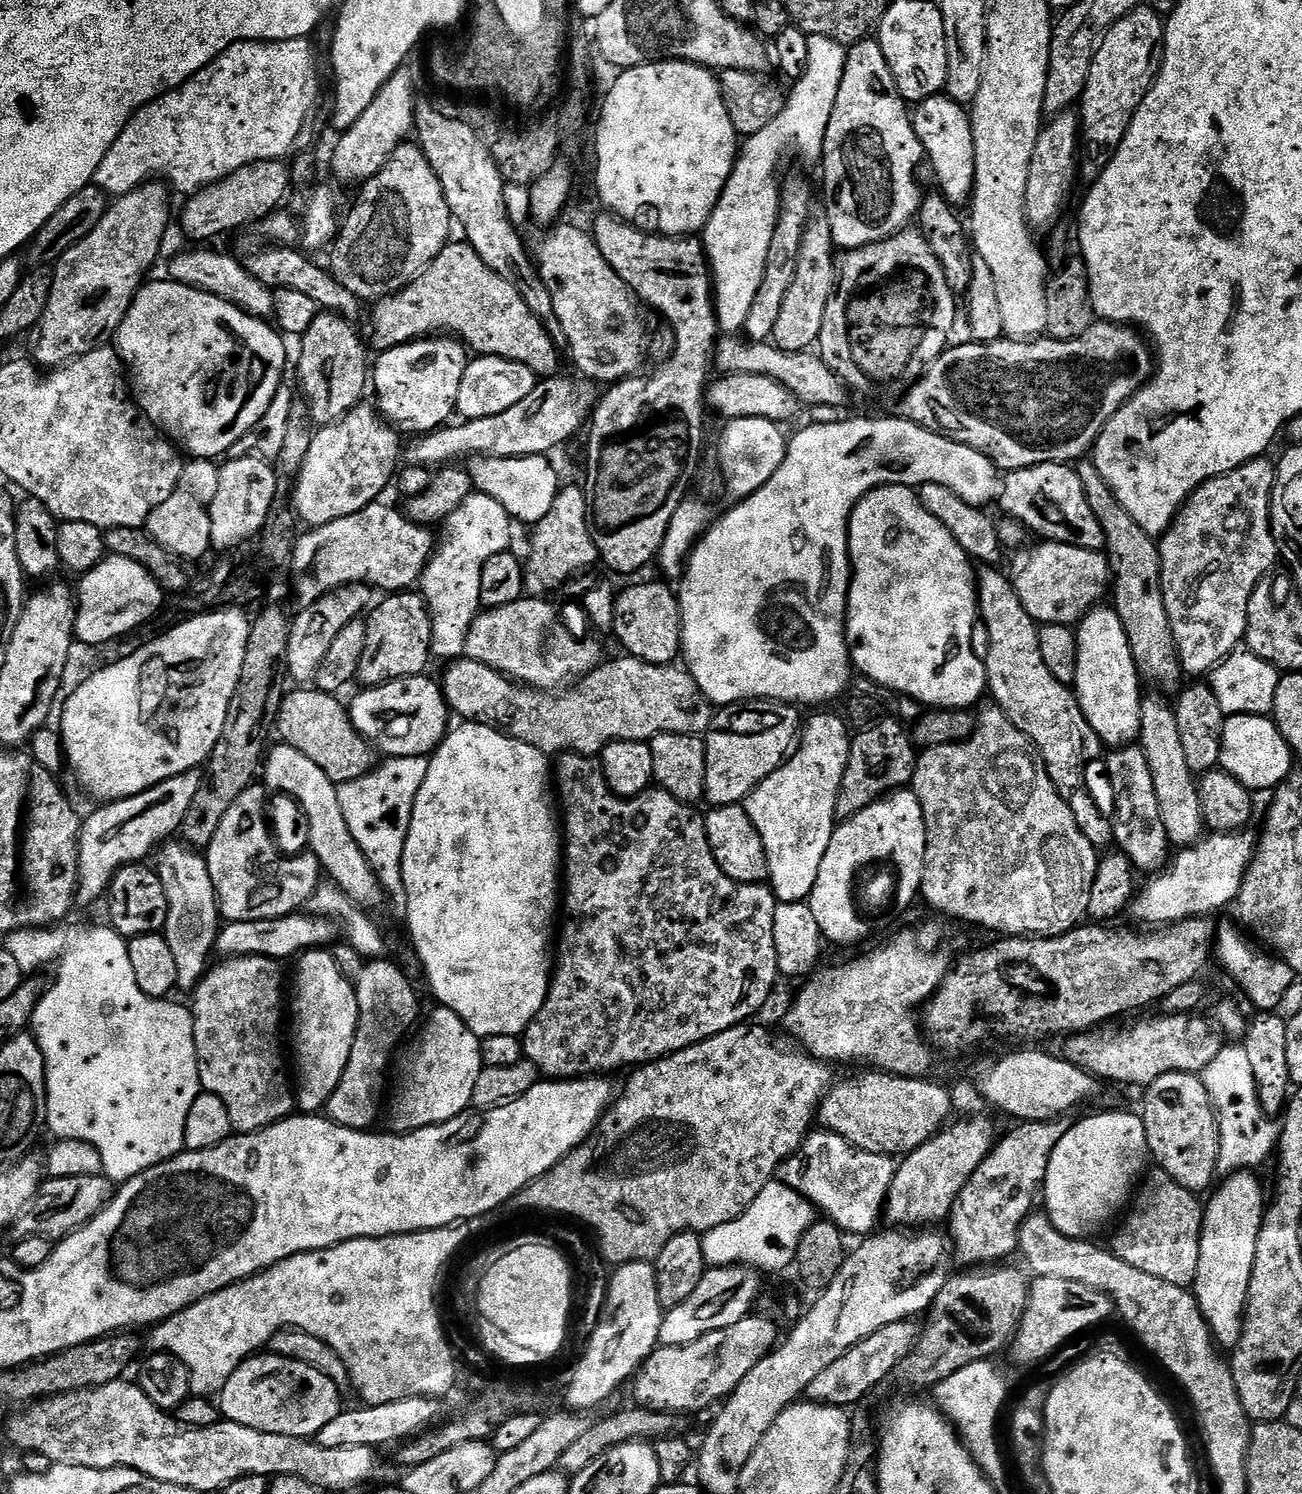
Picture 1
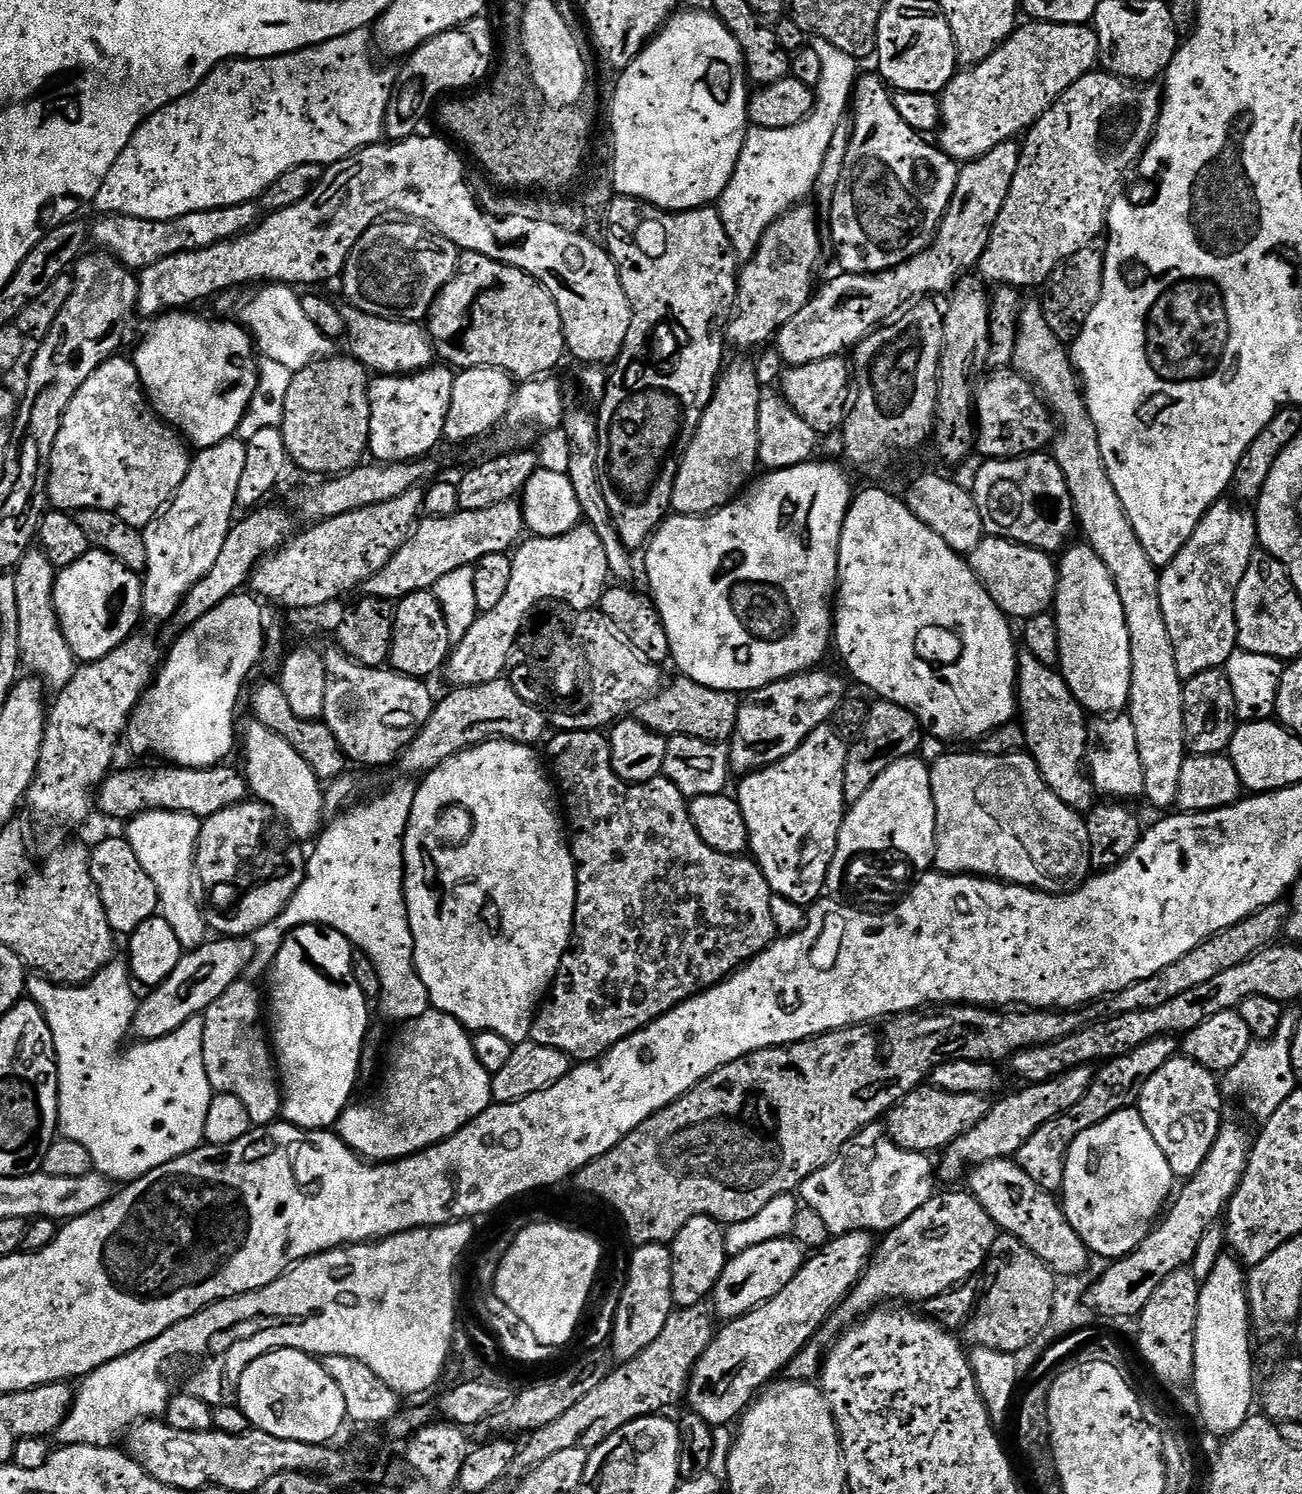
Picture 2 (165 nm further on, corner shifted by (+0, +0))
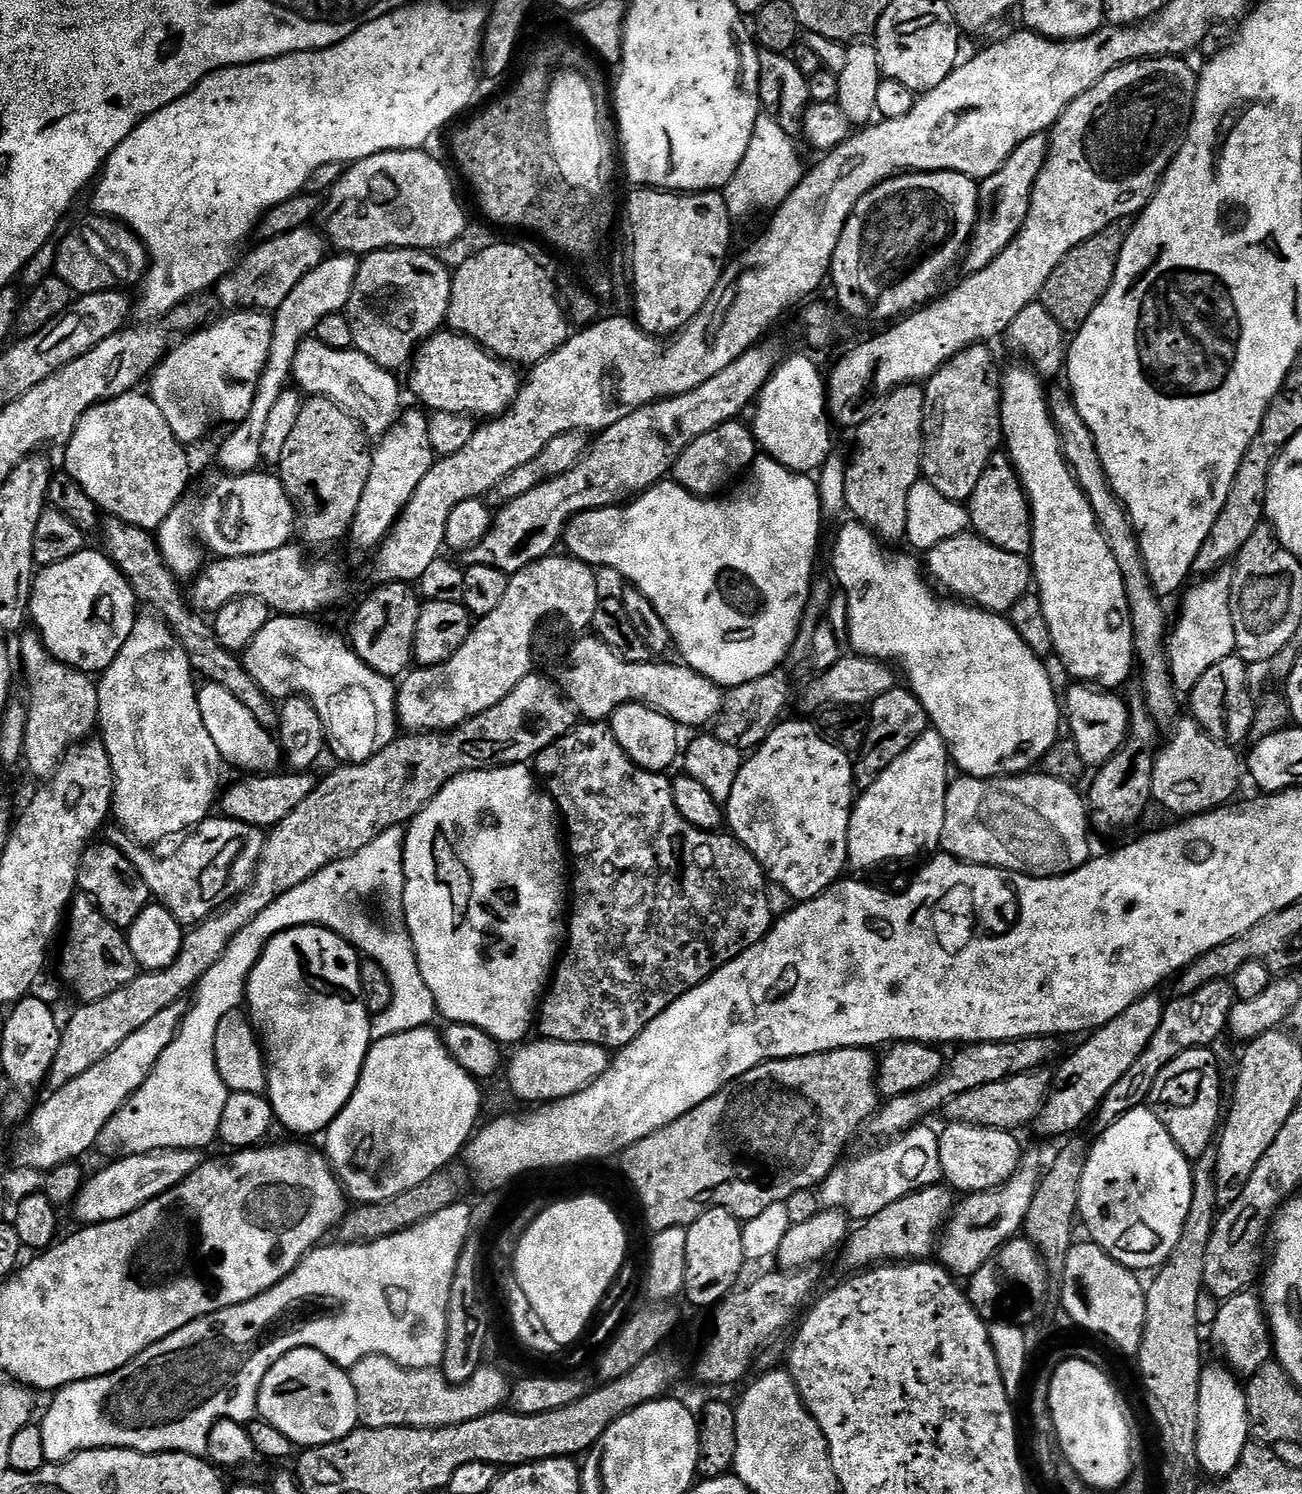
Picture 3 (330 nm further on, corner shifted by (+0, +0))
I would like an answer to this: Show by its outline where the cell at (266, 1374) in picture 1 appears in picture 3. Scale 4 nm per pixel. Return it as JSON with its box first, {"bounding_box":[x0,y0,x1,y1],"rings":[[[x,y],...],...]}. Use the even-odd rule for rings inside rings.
{"bounding_box":[256,1348,360,1449],"rings":[[[313,1348],[290,1350],[270,1366],[266,1378],[262,1378],[256,1407],[259,1419],[274,1430],[282,1430],[301,1449],[338,1442],[360,1424],[358,1394],[354,1394],[351,1375]]]}

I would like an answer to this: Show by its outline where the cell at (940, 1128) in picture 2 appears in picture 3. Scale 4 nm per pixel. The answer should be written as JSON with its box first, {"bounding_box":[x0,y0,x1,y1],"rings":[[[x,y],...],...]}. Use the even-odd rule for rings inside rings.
{"bounding_box":[942,1070,1050,1130],"rings":[[[1037,1070],[1034,1072],[1023,1072],[1017,1076],[1011,1076],[1006,1078],[1002,1082],[990,1082],[990,1086],[978,1086],[978,1090],[966,1090],[966,1094],[958,1094],[954,1097],[949,1104],[944,1105],[942,1112],[943,1115],[948,1115],[947,1118],[953,1124],[977,1124],[978,1126],[986,1126],[987,1128],[1002,1128],[1005,1130],[1017,1130],[1016,1128],[1024,1128],[1027,1124],[1031,1125],[1035,1121],[1036,1117],[1040,1115],[1040,1108],[1044,1105],[1044,1100],[1048,1096],[1050,1091],[1050,1076],[1049,1073],[1044,1070]]]}

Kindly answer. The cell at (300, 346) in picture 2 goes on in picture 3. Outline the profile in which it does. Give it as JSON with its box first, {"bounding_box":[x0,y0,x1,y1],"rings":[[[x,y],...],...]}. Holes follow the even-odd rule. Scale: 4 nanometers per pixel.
{"bounding_box":[292,338,402,438],"rings":[[[315,338],[300,343],[292,363],[292,380],[300,383],[301,393],[321,396],[342,406],[372,438],[385,436],[402,411],[400,384],[392,376],[395,375],[389,369],[378,366],[378,362],[366,358],[366,354],[353,347],[334,350],[330,346],[322,346],[322,342]]]}

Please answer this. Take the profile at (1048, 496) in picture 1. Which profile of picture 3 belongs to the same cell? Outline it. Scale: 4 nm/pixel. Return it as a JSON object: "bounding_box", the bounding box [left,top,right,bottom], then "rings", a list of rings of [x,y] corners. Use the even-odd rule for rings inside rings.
{"bounding_box":[966,454,1032,556],"rings":[[[997,454],[986,462],[986,470],[982,470],[982,478],[978,478],[978,486],[974,486],[974,494],[966,507],[975,535],[1010,554],[1028,556],[1031,553],[1032,507],[1007,455]]]}

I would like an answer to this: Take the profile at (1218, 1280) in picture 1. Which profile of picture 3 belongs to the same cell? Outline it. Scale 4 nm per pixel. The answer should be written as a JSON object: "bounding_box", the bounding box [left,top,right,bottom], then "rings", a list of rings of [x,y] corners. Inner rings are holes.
{"bounding_box":[1198,1367,1250,1478],"rings":[[[1205,1367],[1200,1373],[1198,1390],[1198,1462],[1201,1473],[1208,1478],[1223,1478],[1236,1467],[1250,1442],[1248,1431],[1248,1407],[1246,1406],[1245,1385],[1235,1372],[1227,1367]]]}

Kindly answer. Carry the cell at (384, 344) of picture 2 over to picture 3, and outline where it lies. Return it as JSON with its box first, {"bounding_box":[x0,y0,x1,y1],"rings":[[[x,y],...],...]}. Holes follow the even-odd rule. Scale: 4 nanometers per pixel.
{"bounding_box":[408,330,522,418],"rings":[[[441,330],[436,332],[429,340],[424,341],[416,349],[415,356],[410,361],[410,373],[408,384],[412,387],[412,392],[425,404],[425,409],[432,412],[449,412],[459,416],[477,418],[495,418],[504,415],[508,407],[516,400],[516,395],[520,392],[522,376],[519,376],[515,367],[509,366],[505,361],[499,360],[491,352],[469,338],[461,336],[458,332],[451,330]]]}

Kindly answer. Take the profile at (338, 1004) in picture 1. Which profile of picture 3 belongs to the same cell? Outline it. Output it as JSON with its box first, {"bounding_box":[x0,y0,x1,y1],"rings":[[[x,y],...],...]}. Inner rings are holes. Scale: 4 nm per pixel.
{"bounding_box":[246,924,372,1136],"rings":[[[303,924],[301,928],[288,928],[278,934],[266,946],[266,950],[258,958],[254,970],[248,975],[248,990],[246,993],[246,1011],[251,1019],[252,1027],[260,1038],[260,1047],[264,1053],[268,1070],[267,1098],[272,1104],[272,1114],[277,1121],[280,1120],[292,1132],[301,1132],[304,1136],[312,1136],[315,1132],[323,1133],[334,1118],[346,1106],[346,1102],[354,1094],[354,1086],[358,1086],[360,1071],[368,1049],[372,1047],[372,1016],[362,1002],[362,986],[358,982],[358,970],[361,957],[352,945],[347,944],[337,932],[329,928],[322,928],[314,924]]]}

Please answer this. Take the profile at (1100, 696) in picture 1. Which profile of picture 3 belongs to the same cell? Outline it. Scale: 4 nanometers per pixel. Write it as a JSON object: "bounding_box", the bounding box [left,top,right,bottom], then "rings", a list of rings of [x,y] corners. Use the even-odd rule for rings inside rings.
{"bounding_box":[1000,367,1136,690],"rings":[[[1031,367],[1012,368],[1003,373],[1002,387],[1000,389],[1000,430],[1003,443],[1008,444],[1006,455],[1012,461],[1012,467],[1016,469],[1016,475],[1020,477],[1020,485],[1024,487],[1024,493],[1028,495],[1028,504],[1032,507],[1032,550],[1030,563],[1034,577],[1034,588],[1042,602],[1042,614],[1046,614],[1046,622],[1050,626],[1050,638],[1054,649],[1055,659],[1064,663],[1064,668],[1076,682],[1083,682],[1089,686],[1095,686],[1101,690],[1120,690],[1120,687],[1128,680],[1128,675],[1133,675],[1134,661],[1136,659],[1136,647],[1134,646],[1134,634],[1132,633],[1132,611],[1126,598],[1126,586],[1122,578],[1122,570],[1118,570],[1118,562],[1114,562],[1114,554],[1110,546],[1106,546],[1106,538],[1102,538],[1102,530],[1096,521],[1094,510],[1086,498],[1084,491],[1078,486],[1076,476],[1069,468],[1066,458],[1062,454],[1060,435],[1056,424],[1052,420],[1052,411],[1048,408],[1048,392],[1039,375]]]}

